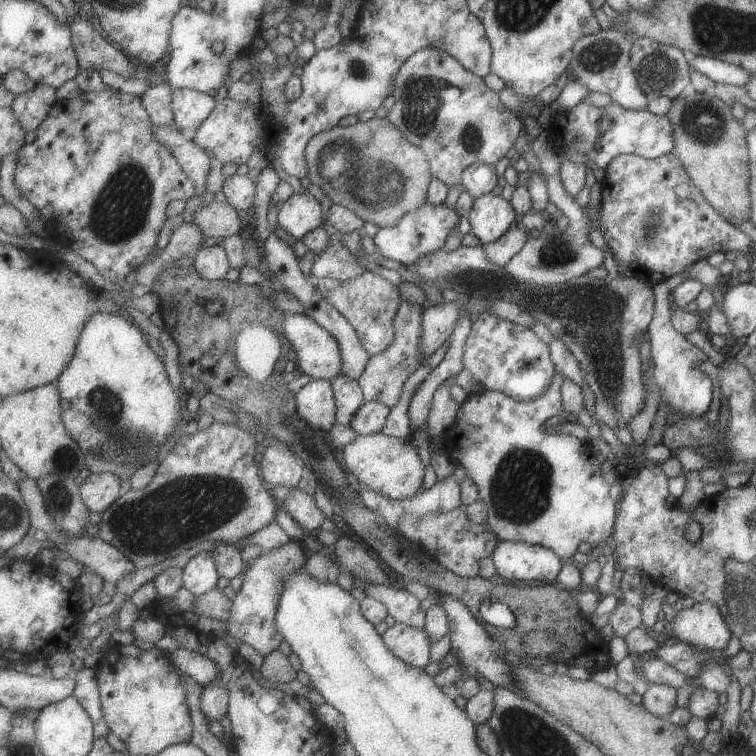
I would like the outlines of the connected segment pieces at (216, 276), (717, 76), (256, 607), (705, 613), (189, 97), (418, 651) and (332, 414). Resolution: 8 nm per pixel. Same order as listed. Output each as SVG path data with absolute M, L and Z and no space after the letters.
M203 246L195 256L196 269L209 281L221 281L229 274L232 266L227 249L223 246Z
M693 56L689 63L691 69L695 69L714 83L730 84L744 87L747 81L753 76L749 71L743 70L743 67L735 66L735 63L726 63L721 59Z
M291 540L289 544L261 554L248 562L243 571L244 578L236 593L228 626L231 636L246 642L266 657L275 652L286 638L280 633L277 616L279 601L284 592L286 577L293 573L307 572L309 554L302 552L302 542Z
M709 601L674 613L670 626L670 636L696 648L720 651L731 638L719 609Z
M187 88L174 91L172 107L178 128L188 134L196 131L215 110L218 97Z
M395 622L383 634L387 646L405 662L425 668L431 660L431 640L425 630Z
M314 379L296 395L300 417L312 427L332 431L338 423L338 406L332 382Z

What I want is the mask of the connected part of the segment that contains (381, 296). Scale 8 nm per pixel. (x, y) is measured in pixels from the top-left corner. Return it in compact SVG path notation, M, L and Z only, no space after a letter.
M371 271L357 278L340 281L331 277L320 279L317 288L321 294L338 308L358 330L363 346L373 355L391 346L395 340L395 317L403 302L399 288L381 275Z

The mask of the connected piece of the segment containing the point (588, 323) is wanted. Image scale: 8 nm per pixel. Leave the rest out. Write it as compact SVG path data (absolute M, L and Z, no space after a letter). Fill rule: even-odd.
M460 245L458 249L453 249L452 251L446 251L444 249L439 249L434 253L426 254L425 256L421 257L419 261L413 263L412 265L407 266L407 268L414 272L418 277L421 279L426 279L428 283L432 285L436 285L439 291L447 290L447 288L452 288L456 292L467 292L467 294L471 294L471 298L477 299L491 299L493 302L495 300L504 300L504 301L511 301L516 302L519 306L522 306L524 309L527 309L531 314L532 317L536 320L536 324L538 328L542 331L549 331L553 338L561 340L564 342L564 345L569 349L569 352L573 354L573 356L577 359L577 362L580 364L582 375L584 378L584 382L588 384L591 392L594 394L593 398L593 408L594 408L594 416L596 416L598 420L598 424L605 424L608 426L612 431L616 431L617 429L621 428L622 426L627 426L627 422L633 418L636 414L639 414L641 410L643 410L643 406L645 404L645 396L646 390L644 387L644 380L642 378L642 366L641 361L639 361L639 353L635 346L634 342L634 334L642 331L648 330L648 324L651 320L653 309L654 309L654 296L652 293L652 288L640 283L638 280L639 278L635 277L625 277L623 274L616 276L610 280L606 280L604 278L588 278L586 274L582 274L581 276L572 278L567 282L558 284L558 285L545 285L545 286L535 286L535 285L528 285L525 283L517 282L510 277L508 272L504 269L504 267L500 267L496 265L494 262L491 262L488 259L486 250L484 246L463 246Z

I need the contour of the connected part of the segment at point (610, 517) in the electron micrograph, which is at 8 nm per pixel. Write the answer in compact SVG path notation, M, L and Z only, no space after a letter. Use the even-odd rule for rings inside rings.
M555 373L546 392L535 400L515 400L501 391L491 389L471 394L458 408L461 416L453 430L459 434L459 438L451 442L449 456L455 460L456 465L464 468L467 477L477 483L480 499L487 506L488 524L500 541L541 545L554 551L562 562L567 562L572 560L581 542L596 546L610 541L617 505L609 496L610 486L601 476L595 450L573 435L541 430L543 422L556 414L572 420L571 415L567 415L562 408L563 379L561 373Z

